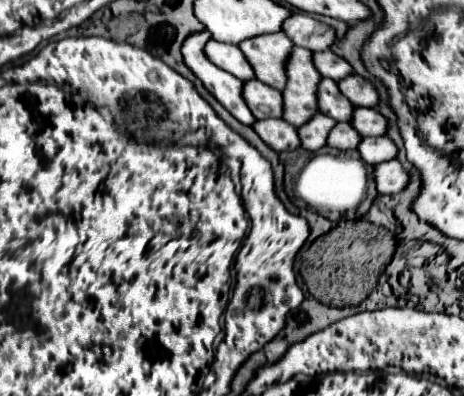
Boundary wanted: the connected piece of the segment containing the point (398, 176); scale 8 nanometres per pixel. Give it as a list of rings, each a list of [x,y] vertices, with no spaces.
[[[388,160],[374,166],[374,180],[380,194],[396,194],[408,184],[408,174],[398,160]]]

